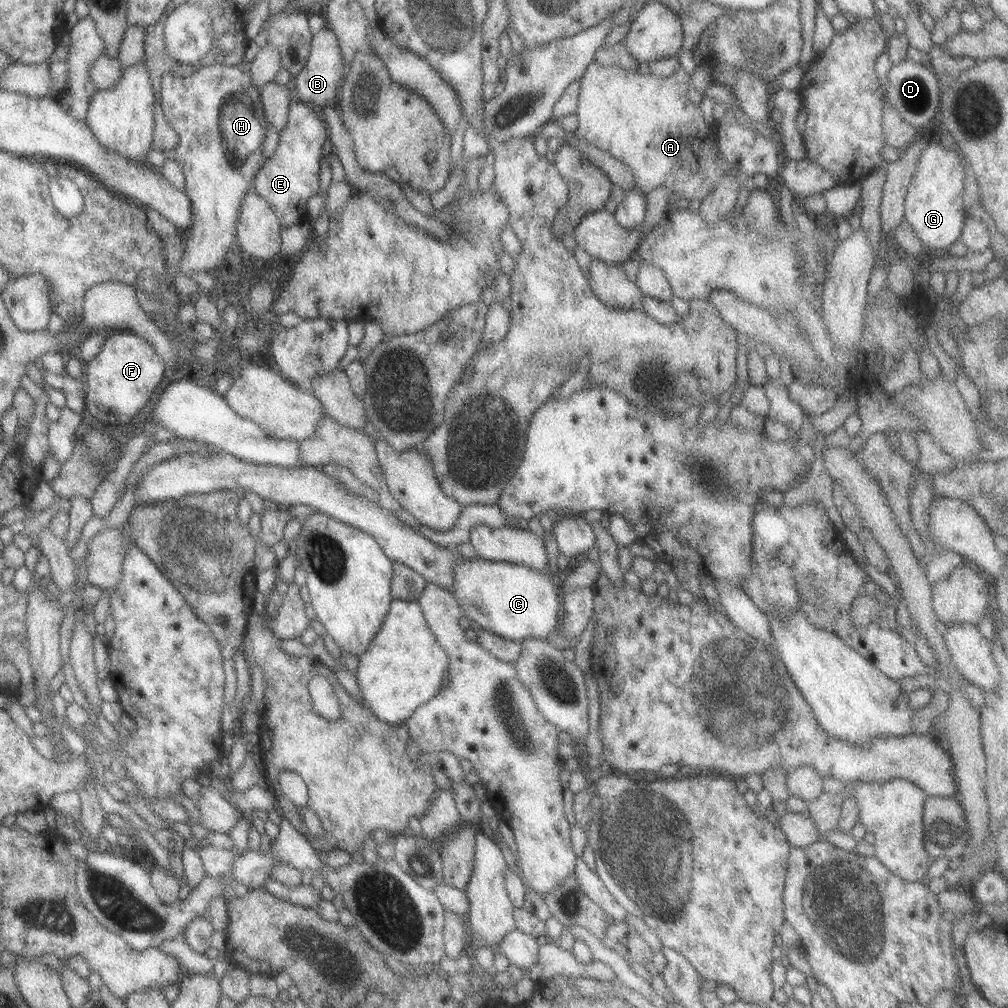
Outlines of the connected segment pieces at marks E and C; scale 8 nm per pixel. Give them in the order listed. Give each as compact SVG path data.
M297 100L288 106L285 126L278 132L278 141L269 158L255 171L252 191L261 196L275 213L282 228L297 224L305 216L306 201L317 195L318 172L326 149L328 131L319 111Z
M463 558L452 570L453 588L455 600L459 605L462 616L472 620L487 632L496 634L505 640L513 642L530 643L535 639L546 639L552 633L556 633L559 621L559 598L555 592L555 585L551 581L546 570L519 566L511 563L491 562L489 560Z

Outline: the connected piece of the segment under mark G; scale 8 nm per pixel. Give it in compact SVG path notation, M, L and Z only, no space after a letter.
M933 141L921 150L915 170L906 188L904 220L921 241L925 255L944 254L945 248L958 240L964 219L968 214L963 209L964 174L959 164L958 150L949 151Z

